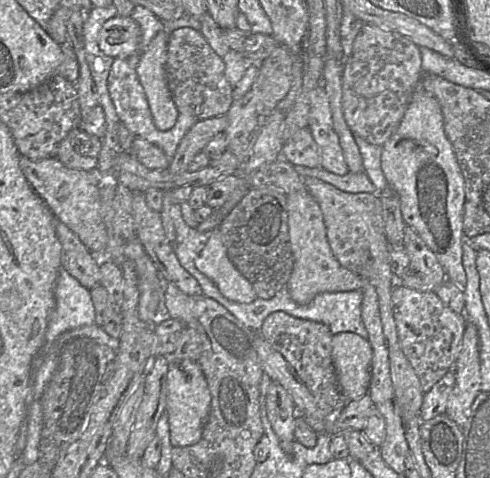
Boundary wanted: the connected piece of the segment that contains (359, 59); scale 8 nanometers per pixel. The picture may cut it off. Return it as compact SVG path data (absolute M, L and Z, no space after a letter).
M364 24L342 70L342 110L354 136L383 146L395 133L423 75L420 47L408 38Z

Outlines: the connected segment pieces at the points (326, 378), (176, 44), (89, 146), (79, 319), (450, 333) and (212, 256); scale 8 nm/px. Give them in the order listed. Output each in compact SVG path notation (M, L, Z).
M277 311L267 316L258 333L292 366L320 408L337 413L345 407L348 399L341 392L332 361L334 335L327 325Z
M189 27L169 33L166 77L173 101L179 113L193 116L196 121L226 115L233 101L233 89L224 75L225 64L200 31Z
M78 126L60 142L54 157L67 168L95 172L101 149L102 139L88 134Z
M62 266L55 284L55 308L45 332L45 343L52 345L60 334L94 324L95 309L89 289L82 286Z
M403 284L392 287L391 302L400 347L415 370L422 390L428 392L449 370L453 369L467 326L465 316L447 307L434 291L421 291Z
M218 229L210 234L195 259L195 266L217 285L220 293L228 300L251 303L257 299L251 283L229 260Z

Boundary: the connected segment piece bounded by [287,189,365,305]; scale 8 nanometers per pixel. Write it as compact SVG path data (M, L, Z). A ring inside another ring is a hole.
M306 190L287 195L288 233L294 257L294 267L287 288L293 301L309 304L324 292L344 292L362 289L365 280L343 267L334 256L327 239L322 211L316 200Z

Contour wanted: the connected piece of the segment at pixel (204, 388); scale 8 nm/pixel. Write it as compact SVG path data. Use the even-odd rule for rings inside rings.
M191 360L171 361L166 374L166 416L169 439L173 447L196 444L209 414L211 394L205 375L197 362Z

